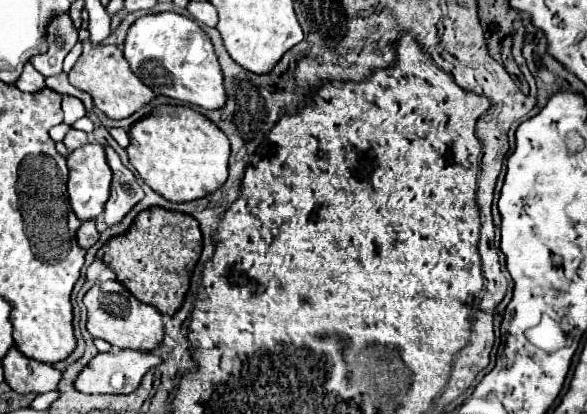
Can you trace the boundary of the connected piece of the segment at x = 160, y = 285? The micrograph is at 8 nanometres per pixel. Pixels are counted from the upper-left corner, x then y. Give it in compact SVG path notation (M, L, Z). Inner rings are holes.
M149 207L135 217L125 233L111 237L97 251L97 259L101 259L139 301L157 307L163 315L175 315L189 289L189 277L201 249L199 223L191 215Z

